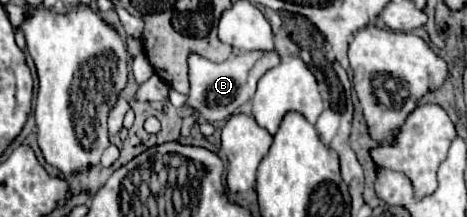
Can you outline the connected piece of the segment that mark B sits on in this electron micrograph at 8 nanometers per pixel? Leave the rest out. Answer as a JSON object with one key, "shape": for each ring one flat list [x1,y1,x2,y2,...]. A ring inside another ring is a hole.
{"shape":[[189,52,187,56,189,64,189,110,203,116,207,122,221,122,227,120,237,112,239,106,243,106,247,100,251,100,251,94,255,94,255,86,259,78,279,64,277,52,239,52,231,56,229,60,217,64,207,60,205,56,197,52]]}

